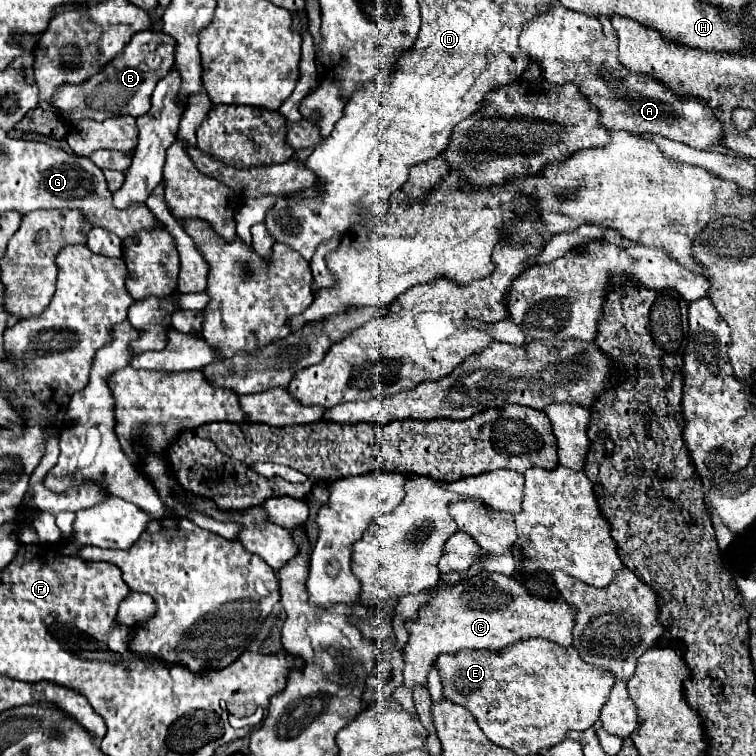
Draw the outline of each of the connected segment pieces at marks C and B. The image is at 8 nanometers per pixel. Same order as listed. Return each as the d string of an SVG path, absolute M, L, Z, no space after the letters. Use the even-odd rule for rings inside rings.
M478 574L476 576L476 584L470 586L472 580L460 582L456 586L438 586L436 590L430 592L432 600L428 606L424 606L420 610L420 618L416 622L408 622L408 632L410 632L410 640L404 648L404 686L406 688L416 688L416 686L426 686L426 676L428 676L428 666L432 666L432 662L436 662L438 654L450 652L462 652L462 650L502 650L514 642L520 640L528 640L528 638L546 638L552 640L560 646L572 646L572 606L568 606L568 602L564 602L562 598L558 600L542 600L536 598L532 594L528 594L528 590L524 590L524 586L520 586L520 582L512 582L510 576L504 574Z
M150 30L136 32L132 40L124 46L124 50L106 65L101 73L86 80L82 86L74 86L74 84L60 86L48 104L62 118L70 122L78 122L84 118L102 122L104 118L112 118L116 114L130 114L134 118L140 114L146 114L150 108L150 98L152 98L152 90L156 88L156 82L172 70L172 64L174 64L172 54L174 54L174 42L164 32L150 32ZM148 52L156 52L162 58L160 66L152 68L146 64ZM102 81L104 84L97 86Z

